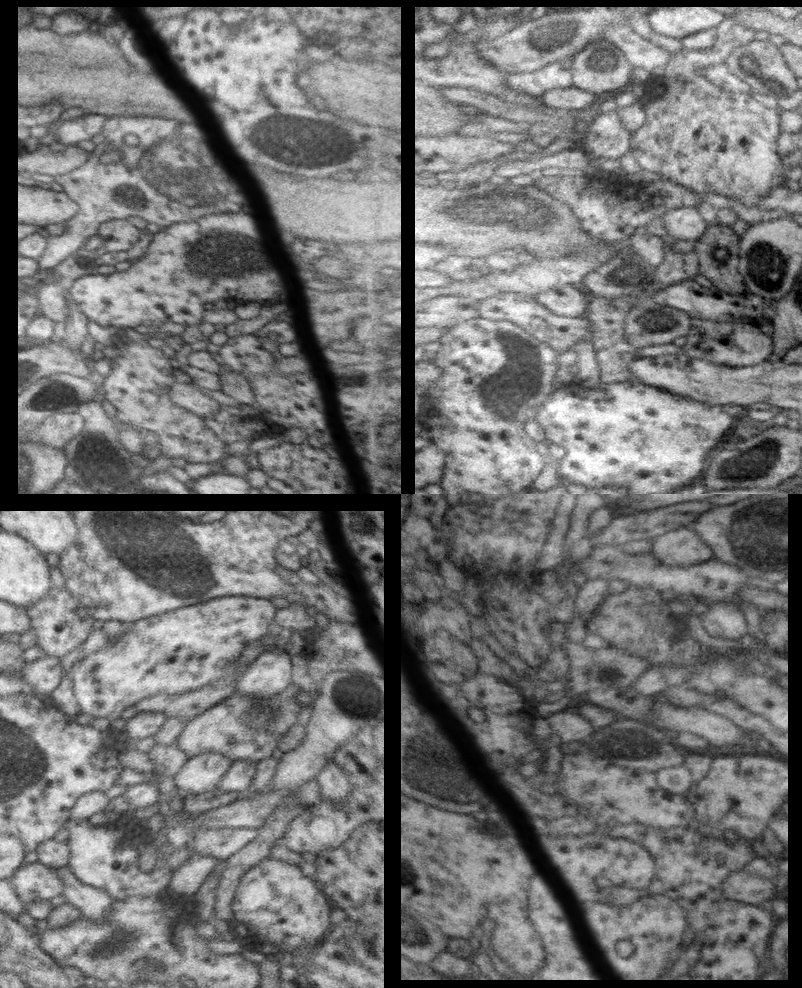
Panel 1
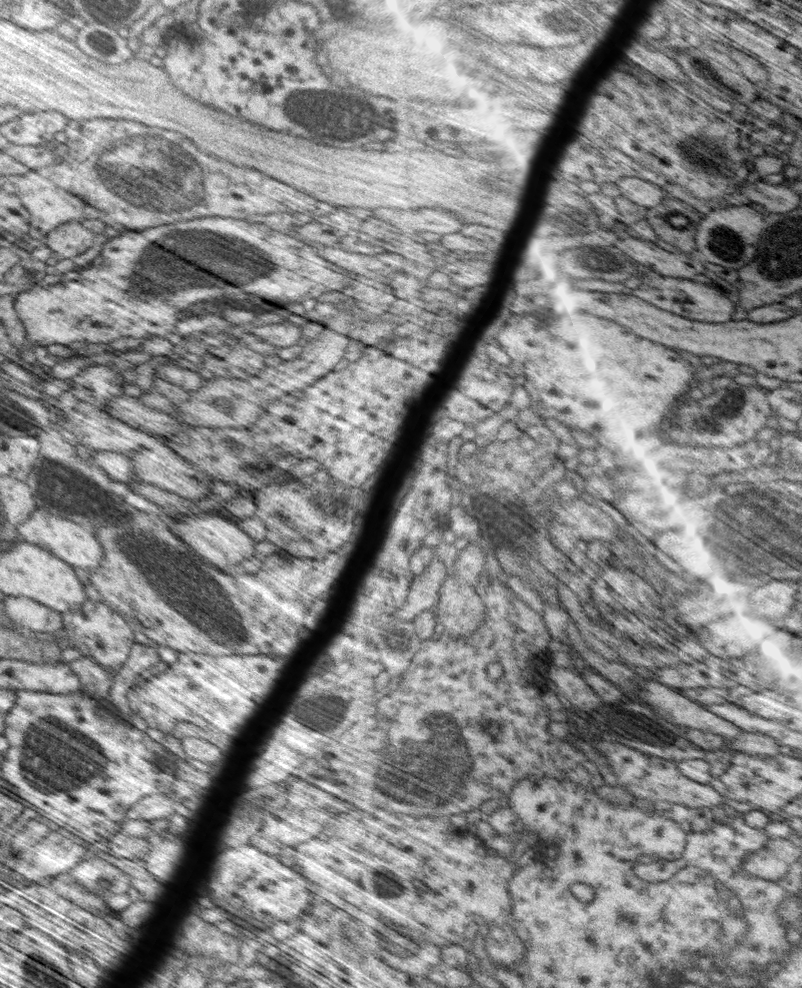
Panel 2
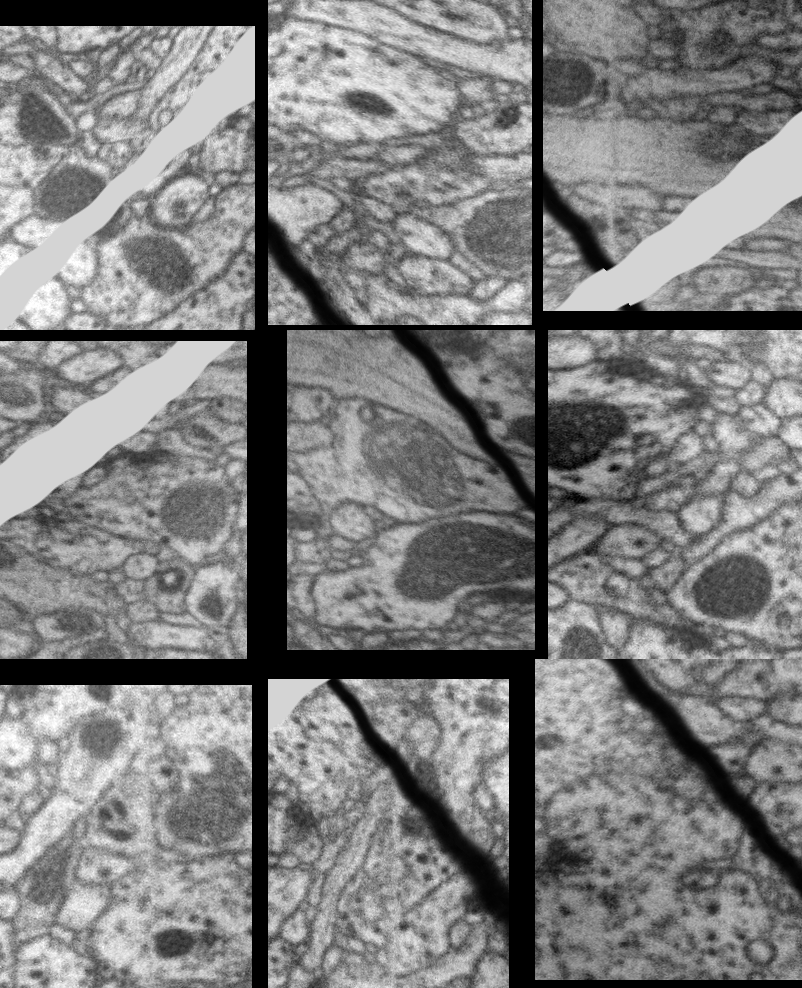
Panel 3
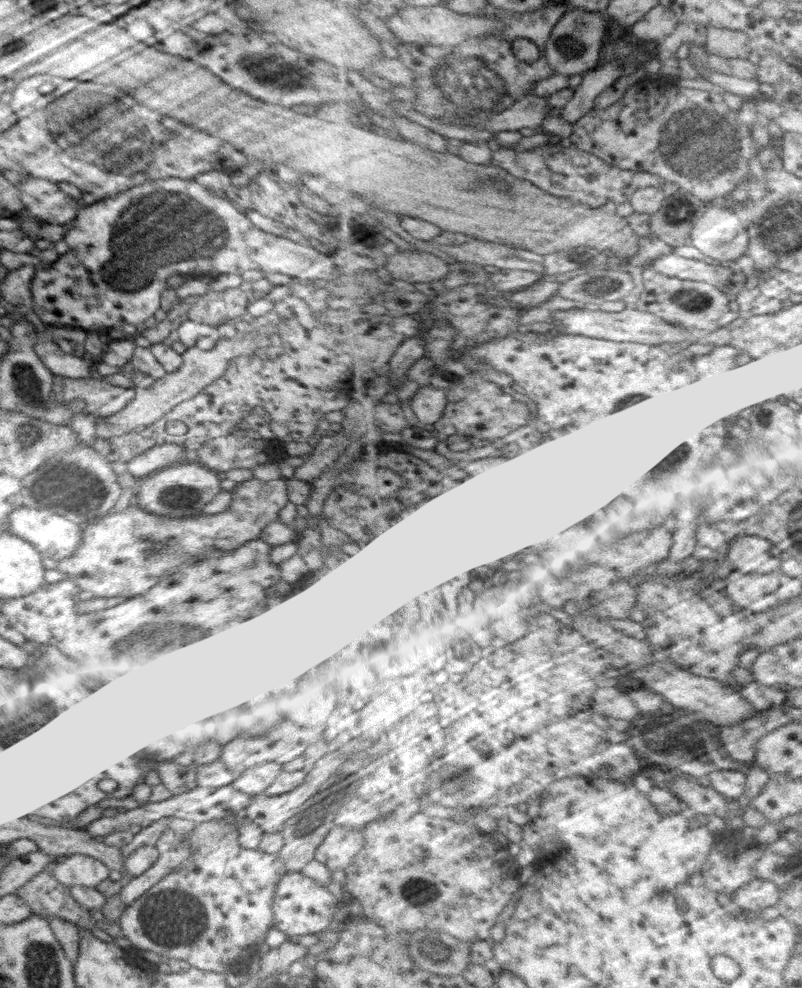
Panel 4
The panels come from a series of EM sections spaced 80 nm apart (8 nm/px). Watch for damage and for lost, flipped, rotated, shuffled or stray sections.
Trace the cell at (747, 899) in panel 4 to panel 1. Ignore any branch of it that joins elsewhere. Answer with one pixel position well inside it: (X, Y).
(742, 886)

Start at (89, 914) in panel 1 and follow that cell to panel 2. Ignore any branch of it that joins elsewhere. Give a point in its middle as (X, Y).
(142, 882)

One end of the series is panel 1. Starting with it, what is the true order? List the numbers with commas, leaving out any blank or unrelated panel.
1, 2, 3, 4

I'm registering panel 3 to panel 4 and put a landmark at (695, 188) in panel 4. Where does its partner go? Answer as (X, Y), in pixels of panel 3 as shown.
(192, 552)

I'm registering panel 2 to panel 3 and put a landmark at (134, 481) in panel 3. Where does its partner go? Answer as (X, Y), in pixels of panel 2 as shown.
(638, 100)

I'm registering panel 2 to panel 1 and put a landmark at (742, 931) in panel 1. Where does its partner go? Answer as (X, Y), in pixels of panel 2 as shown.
(774, 903)

